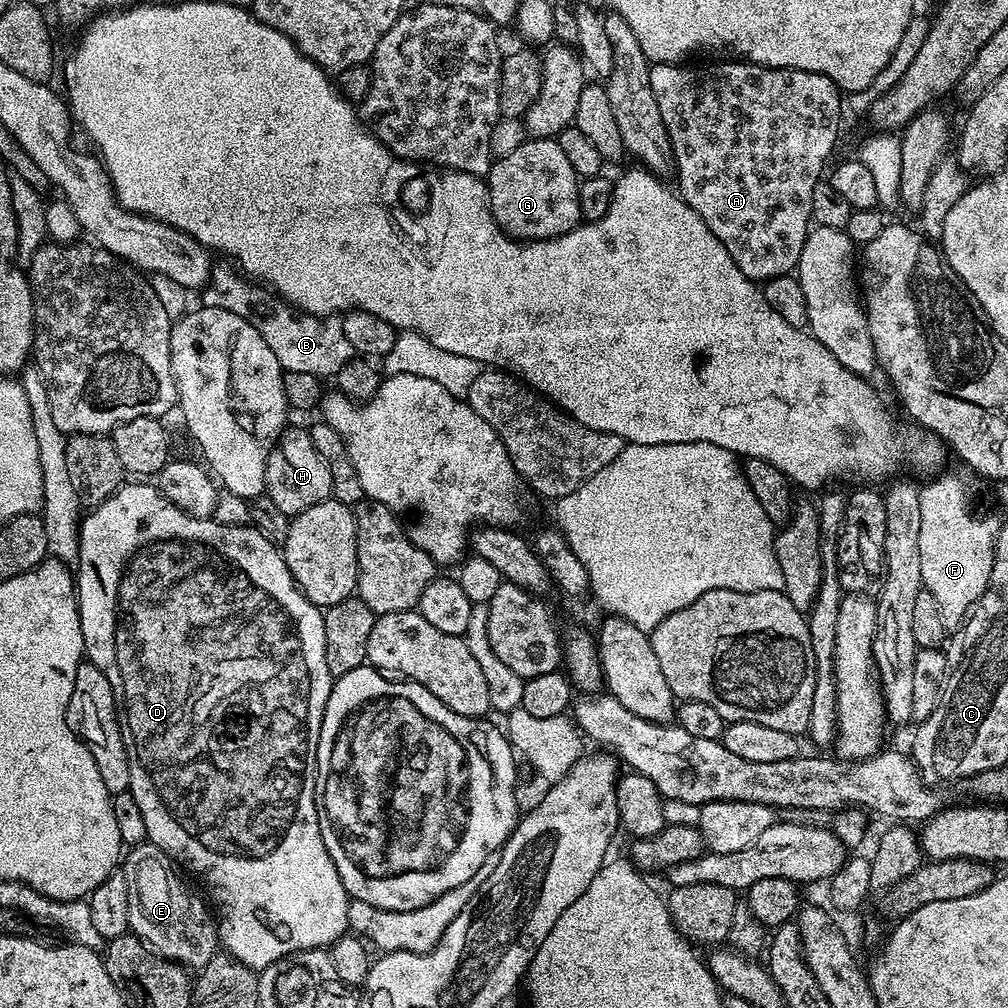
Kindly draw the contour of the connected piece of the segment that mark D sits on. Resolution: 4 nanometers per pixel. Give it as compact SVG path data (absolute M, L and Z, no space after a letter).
M125 482L120 485L119 490L110 498L106 498L100 504L91 509L92 512L79 521L80 536L80 564L74 569L74 583L76 585L76 602L80 605L80 625L82 626L82 638L84 639L84 650L87 659L106 678L110 678L110 686L118 689L118 711L120 714L120 733L126 746L126 754L130 758L130 786L134 802L138 802L138 810L142 810L142 822L146 822L147 843L158 846L177 865L189 868L196 876L201 876L206 883L212 887L216 900L220 903L220 916L218 914L219 943L223 951L232 956L238 962L242 962L247 968L262 970L266 966L276 964L283 956L290 956L294 952L305 952L307 948L327 949L340 936L349 931L348 927L348 901L350 899L347 890L342 886L342 878L322 842L322 830L318 822L318 810L316 809L316 751L318 750L318 738L322 718L326 710L328 696L332 692L334 678L330 670L326 670L326 630L324 629L324 614L321 609L315 608L310 601L300 593L296 580L290 574L290 570L284 561L284 553L279 547L276 548L253 526L226 526L219 524L217 520L199 520L190 514L186 514L181 508L175 508L161 493L155 483L152 482Z

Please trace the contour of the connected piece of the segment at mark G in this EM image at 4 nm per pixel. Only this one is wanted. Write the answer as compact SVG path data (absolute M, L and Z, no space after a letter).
M528 138L510 151L510 154L499 157L489 170L486 183L488 186L488 207L498 226L514 240L549 240L555 236L566 234L581 223L580 207L578 206L578 190L580 180L574 166L570 166L566 153L562 151L559 139Z

